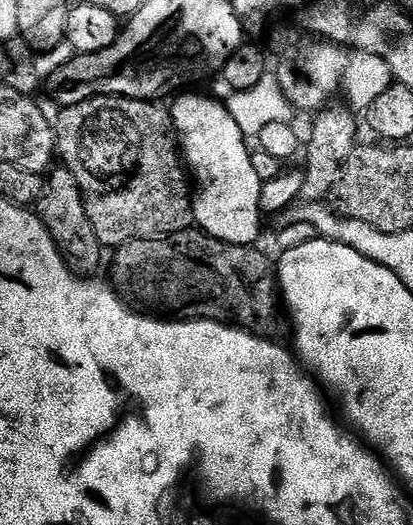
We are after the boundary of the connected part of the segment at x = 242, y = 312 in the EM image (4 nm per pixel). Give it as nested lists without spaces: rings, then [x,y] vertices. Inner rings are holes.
[[[201,229],[165,235],[163,239],[133,239],[121,243],[113,252],[114,264],[109,278],[127,307],[151,317],[165,317],[171,321],[211,319],[240,327],[263,337],[273,336],[280,311],[280,288],[275,264],[257,246],[232,245],[206,234]]]

